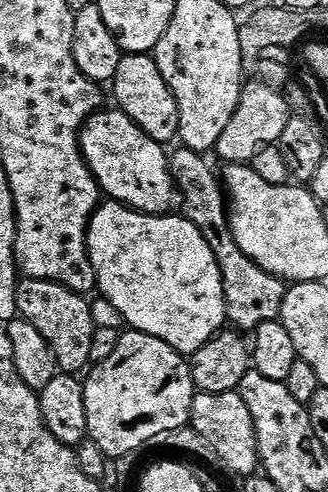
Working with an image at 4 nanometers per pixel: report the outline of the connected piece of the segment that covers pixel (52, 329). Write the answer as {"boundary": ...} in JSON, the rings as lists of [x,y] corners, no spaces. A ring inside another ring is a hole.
{"boundary":[[[23,278],[17,288],[17,308],[19,317],[33,324],[33,328],[45,336],[56,367],[62,373],[78,375],[79,370],[88,369],[97,327],[91,315],[91,303],[84,295],[49,280]]]}

